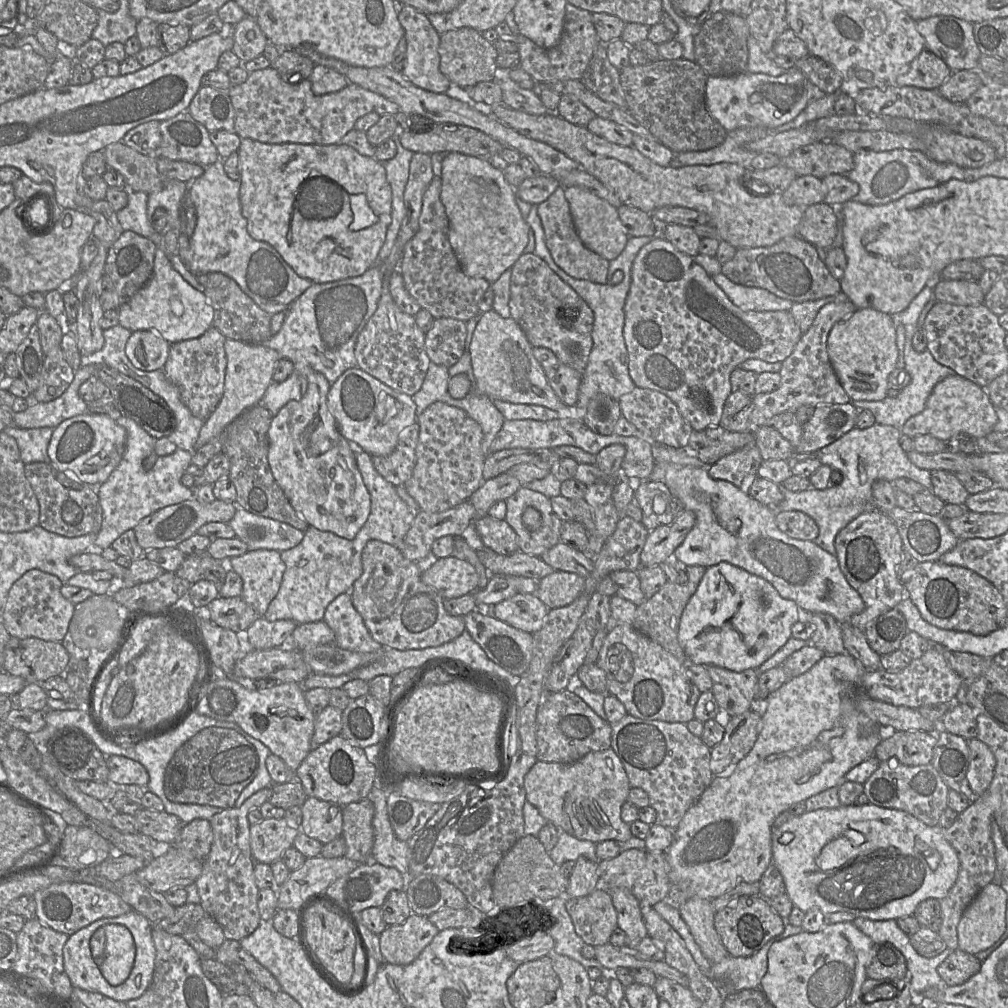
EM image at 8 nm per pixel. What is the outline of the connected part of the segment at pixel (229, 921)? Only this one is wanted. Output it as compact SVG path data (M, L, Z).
M271 787L263 788L248 798L241 807L223 809L209 821L213 831L210 853L203 861L203 870L196 880L200 904L222 928L225 939L237 940L253 933L261 922L258 909L259 888L254 876L248 813L269 801Z

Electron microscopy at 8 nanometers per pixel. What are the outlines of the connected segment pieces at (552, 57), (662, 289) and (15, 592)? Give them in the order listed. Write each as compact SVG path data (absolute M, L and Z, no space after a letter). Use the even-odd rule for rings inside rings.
M569 2L565 6L563 31L556 46L543 48L521 34L514 36L520 54L519 67L527 72L537 84L559 80L580 80L600 43L592 21L592 13Z
M655 236L638 252L632 265L631 285L624 305L624 339L628 371L637 387L659 391L678 407L693 430L720 425L726 399L732 393L730 376L748 359L783 362L793 352L802 332L789 311L744 311L698 265L694 258Z
M39 569L27 571L13 583L3 612L3 623L11 637L62 642L75 610L75 604L61 594L62 585L57 576Z

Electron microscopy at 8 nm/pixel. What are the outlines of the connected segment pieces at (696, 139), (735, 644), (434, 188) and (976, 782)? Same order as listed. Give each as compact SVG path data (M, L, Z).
M684 58L653 60L646 65L629 65L620 70L620 84L629 113L664 146L675 154L689 151L706 151L722 144L728 131L709 113L706 107L708 75L695 61Z
M728 562L705 567L705 573L680 618L678 641L688 663L718 666L734 672L757 669L791 638L791 627L801 620L800 607L780 596L774 586L762 577Z
M434 176L423 195L419 229L404 247L401 273L409 293L415 298L421 308L427 310L434 319L454 318L467 322L471 318L479 317L479 302L492 283L489 283L484 278L469 277L463 272L449 242L449 220L445 207L441 202L441 184L441 178Z
M978 738L967 740L969 748L969 768L966 773L974 798L982 795L994 776L996 759L991 749Z

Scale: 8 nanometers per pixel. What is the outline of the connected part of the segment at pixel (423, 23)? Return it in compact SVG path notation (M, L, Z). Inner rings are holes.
M398 5L398 20L407 42L405 65L401 73L414 85L435 93L456 92L452 82L440 71L439 44L441 35L429 21L428 16L409 5Z

